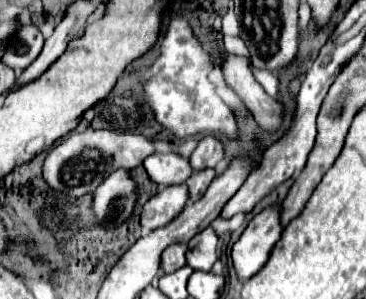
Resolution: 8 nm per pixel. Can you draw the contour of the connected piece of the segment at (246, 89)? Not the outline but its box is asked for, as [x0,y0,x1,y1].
[223,54,281,132]

